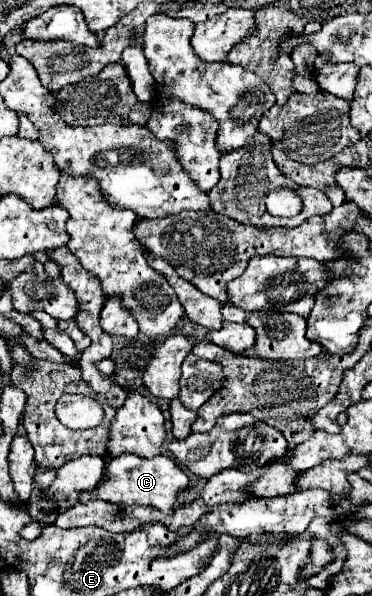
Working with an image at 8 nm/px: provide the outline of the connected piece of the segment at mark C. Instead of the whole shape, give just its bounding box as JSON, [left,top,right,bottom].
[79,455,189,515]

